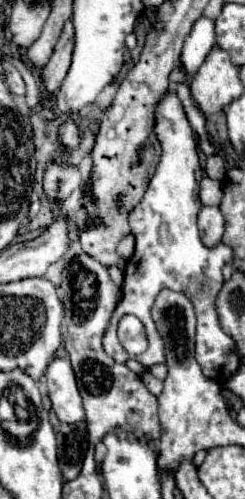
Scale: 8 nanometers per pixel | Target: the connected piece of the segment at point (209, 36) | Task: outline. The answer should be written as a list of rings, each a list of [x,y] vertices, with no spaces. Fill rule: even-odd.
[[[197,19],[193,23],[191,33],[185,39],[183,53],[181,53],[181,63],[189,75],[195,75],[201,63],[205,61],[205,55],[209,53],[209,47],[215,45],[215,31],[213,31],[213,21],[211,19]]]

